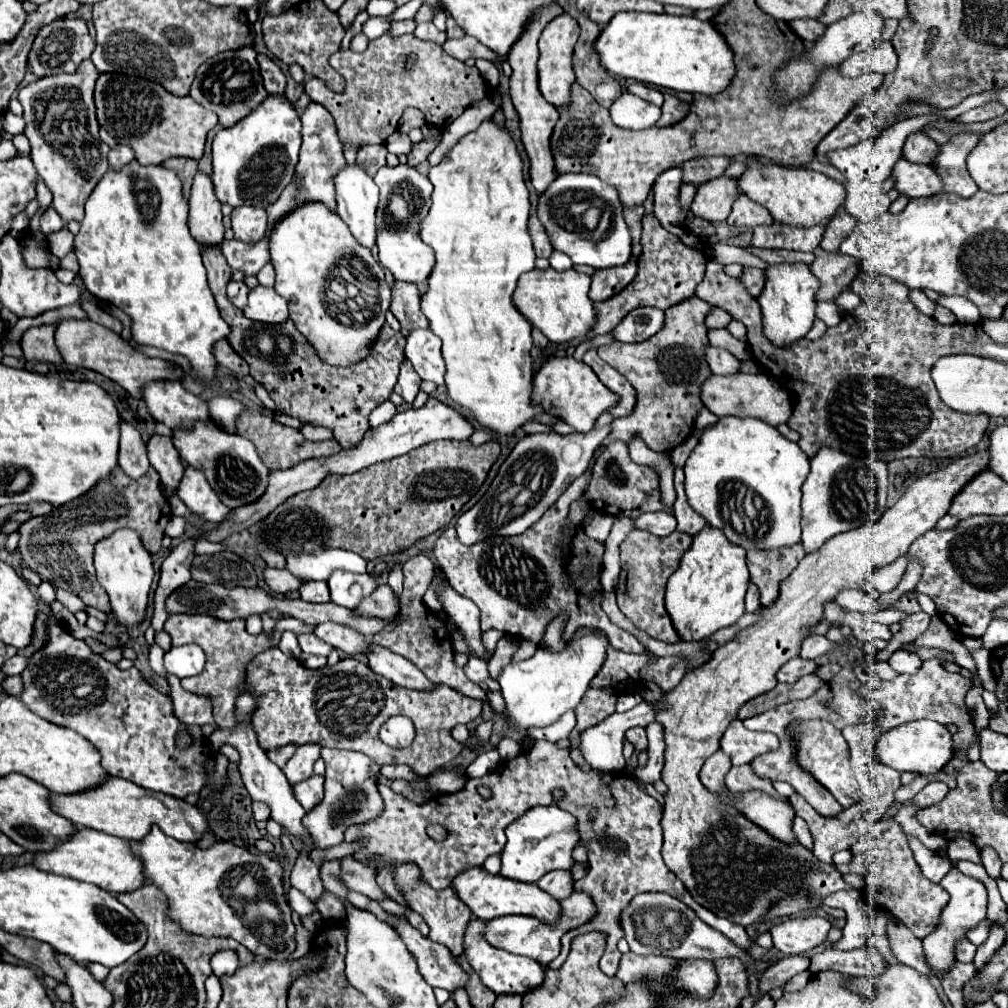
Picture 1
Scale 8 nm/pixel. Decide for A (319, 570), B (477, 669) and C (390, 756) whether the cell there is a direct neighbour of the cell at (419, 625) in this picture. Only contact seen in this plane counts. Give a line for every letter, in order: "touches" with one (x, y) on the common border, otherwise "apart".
A: apart
B: touches (468, 677)
C: touches (458, 691)

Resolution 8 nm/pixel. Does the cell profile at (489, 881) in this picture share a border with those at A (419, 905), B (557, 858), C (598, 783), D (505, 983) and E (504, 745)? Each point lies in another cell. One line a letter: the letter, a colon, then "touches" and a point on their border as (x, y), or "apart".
A: touches (462, 900)
B: touches (515, 880)
C: touches (464, 870)
D: touches (478, 918)
E: apart

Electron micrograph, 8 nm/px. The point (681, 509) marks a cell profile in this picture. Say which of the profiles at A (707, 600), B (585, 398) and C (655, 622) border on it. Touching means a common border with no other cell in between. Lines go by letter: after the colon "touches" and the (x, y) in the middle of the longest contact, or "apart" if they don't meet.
A: touches (699, 531)
B: apart
C: touches (684, 532)

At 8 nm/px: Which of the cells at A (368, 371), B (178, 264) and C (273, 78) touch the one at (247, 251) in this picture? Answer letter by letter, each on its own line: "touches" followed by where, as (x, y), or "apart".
A: touches (226, 259)
B: apart
C: apart

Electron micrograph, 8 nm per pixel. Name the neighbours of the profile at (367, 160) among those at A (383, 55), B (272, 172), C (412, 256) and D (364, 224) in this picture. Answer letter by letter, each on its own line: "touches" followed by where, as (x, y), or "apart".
A: touches (370, 144)
B: apart
C: touches (378, 170)
D: touches (364, 170)

